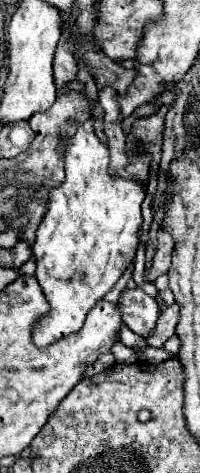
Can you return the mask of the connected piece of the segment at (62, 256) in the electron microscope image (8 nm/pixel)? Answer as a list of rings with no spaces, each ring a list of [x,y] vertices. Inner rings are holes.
[[[94,119],[68,123],[76,127],[76,133],[66,137],[62,149],[66,181],[58,189],[50,191],[48,211],[44,213],[32,245],[36,257],[36,279],[50,303],[48,317],[34,327],[36,347],[46,347],[82,327],[86,313],[114,287],[128,263],[134,261],[142,227],[140,205],[146,197],[150,153],[140,151],[140,143],[134,139],[130,149],[126,149],[126,171],[134,179],[112,177],[108,173],[110,149],[98,139]]]

